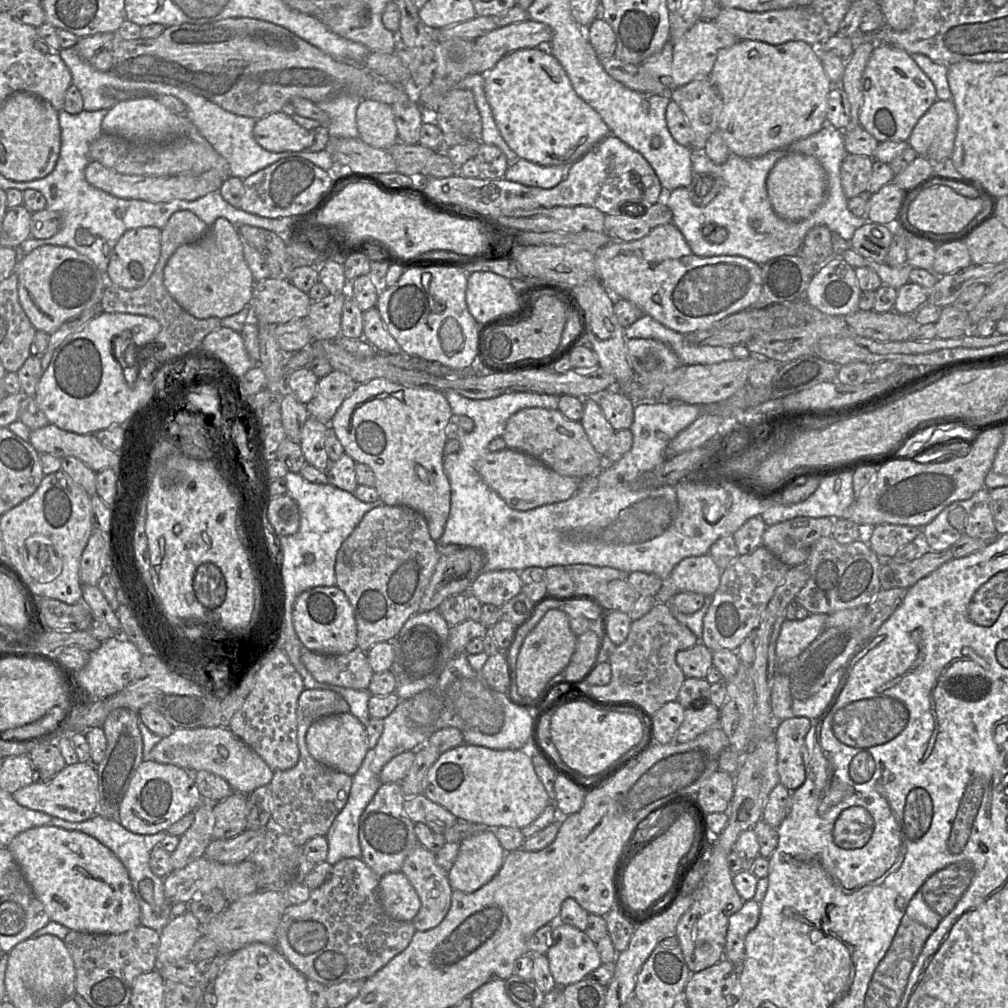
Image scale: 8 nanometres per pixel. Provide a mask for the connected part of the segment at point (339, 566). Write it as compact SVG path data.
M381 505L367 512L353 532L340 546L335 563L336 586L347 596L355 615L357 629L357 647L367 652L374 644L393 640L404 623L417 613L423 593L433 575L435 566L439 560L439 543L433 540L429 534L426 519L415 510L406 506Z

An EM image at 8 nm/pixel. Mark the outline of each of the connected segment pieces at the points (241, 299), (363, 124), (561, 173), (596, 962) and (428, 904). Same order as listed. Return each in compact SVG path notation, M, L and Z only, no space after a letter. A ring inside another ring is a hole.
M218 218L200 239L179 246L164 268L163 283L170 296L190 315L198 319L225 317L239 313L252 297L255 280L243 254L244 241L236 226Z
M362 99L356 112L359 138L367 145L389 150L398 139L392 107L388 104Z
M520 158L508 168L505 179L526 186L550 189L566 179L571 165L543 166Z
M562 923L553 924L546 956L550 972L559 987L585 979L602 964L596 944L586 932Z
M418 845L405 858L401 872L407 877L420 899L420 909L412 920L416 931L427 931L438 926L445 918L451 905L453 889L448 880L448 872L436 862L435 853Z

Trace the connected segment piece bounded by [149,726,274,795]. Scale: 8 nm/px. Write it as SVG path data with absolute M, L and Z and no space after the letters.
M225 727L174 729L152 748L149 760L176 765L187 771L205 770L214 773L225 779L235 792L246 795L261 786L269 785L274 774L256 752Z

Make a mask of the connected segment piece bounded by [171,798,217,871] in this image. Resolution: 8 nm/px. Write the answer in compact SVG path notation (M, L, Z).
M205 801L194 809L192 825L179 837L179 843L171 853L171 871L184 868L204 855L211 842L213 828L213 807L217 802Z

